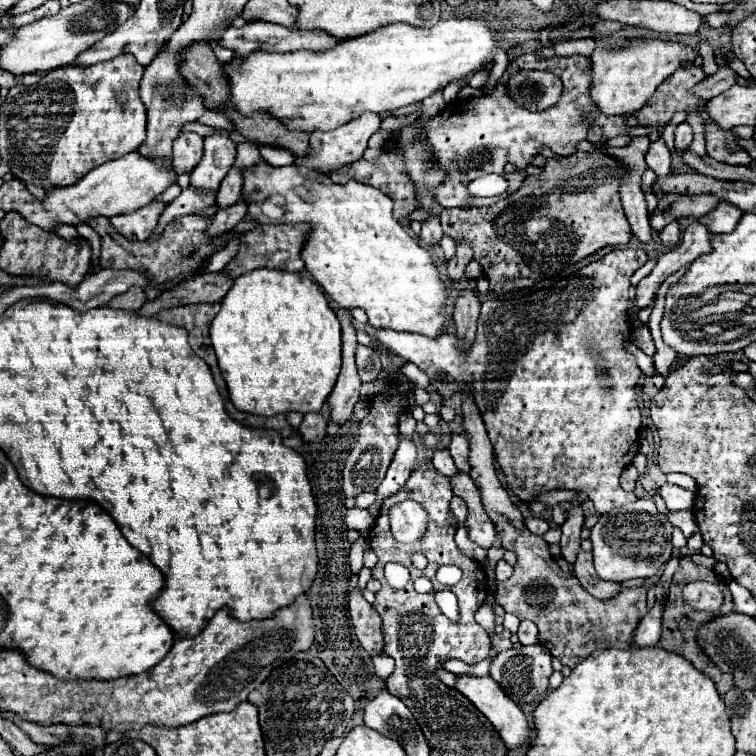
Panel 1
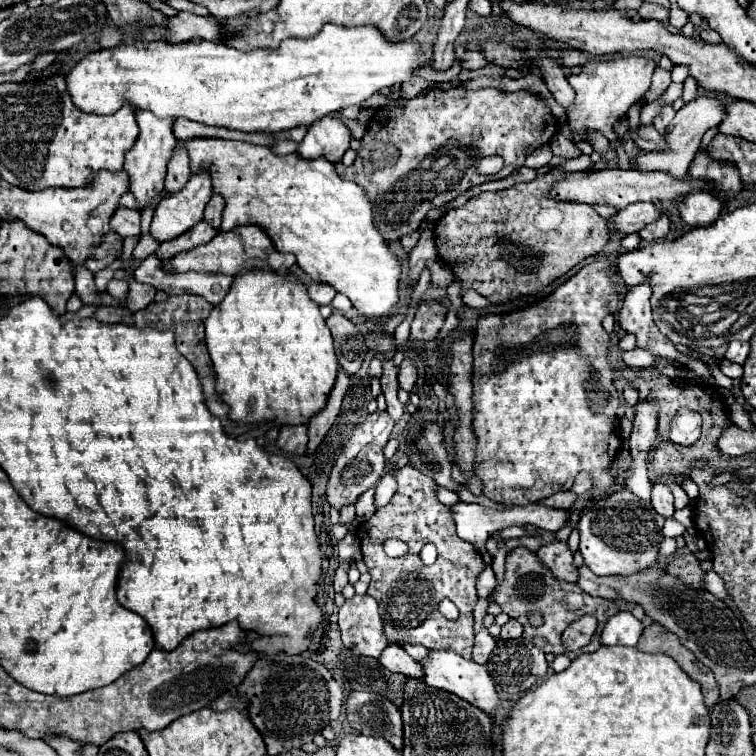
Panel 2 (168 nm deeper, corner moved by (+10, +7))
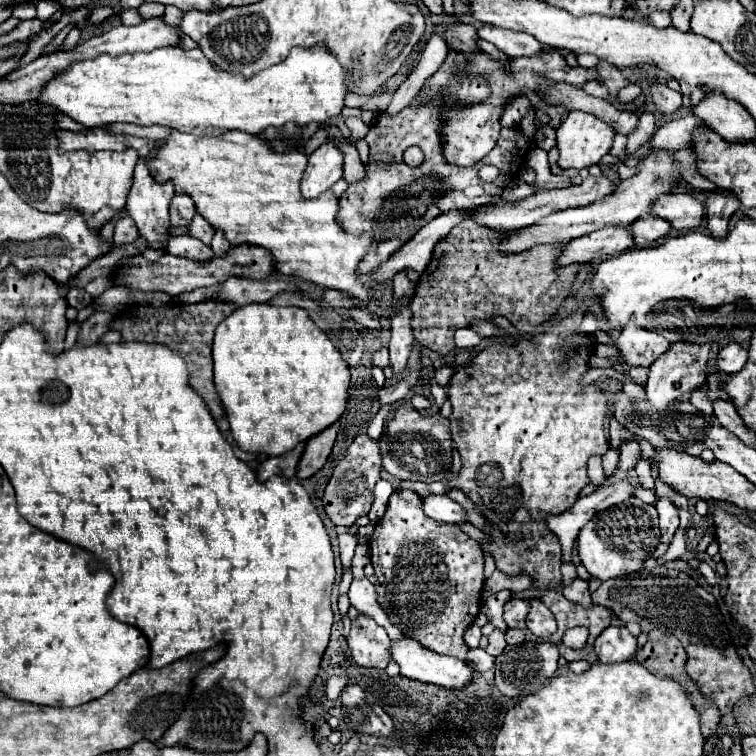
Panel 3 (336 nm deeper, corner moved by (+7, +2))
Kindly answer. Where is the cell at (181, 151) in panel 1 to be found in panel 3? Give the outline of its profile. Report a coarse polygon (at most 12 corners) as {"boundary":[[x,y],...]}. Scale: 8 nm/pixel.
{"boundary":[[175,192],[169,214],[171,234],[187,234],[195,214],[189,194]]}

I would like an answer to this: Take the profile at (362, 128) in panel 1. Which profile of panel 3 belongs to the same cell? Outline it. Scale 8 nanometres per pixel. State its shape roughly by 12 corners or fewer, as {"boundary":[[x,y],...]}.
{"boundary":[[327,138],[301,180],[317,198],[343,176],[343,152]]}

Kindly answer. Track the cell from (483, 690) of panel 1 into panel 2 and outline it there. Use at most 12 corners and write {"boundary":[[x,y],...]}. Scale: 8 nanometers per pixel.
{"boundary":[[430,651],[422,681],[486,713],[500,705],[484,665]]}

